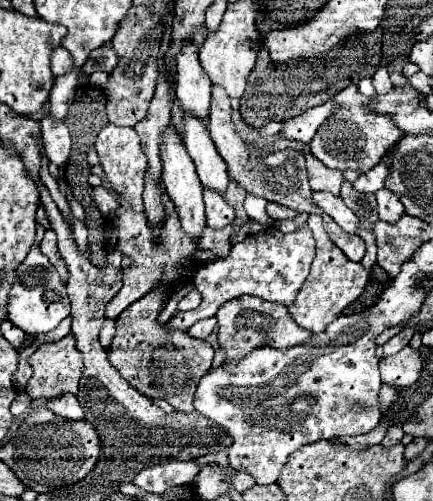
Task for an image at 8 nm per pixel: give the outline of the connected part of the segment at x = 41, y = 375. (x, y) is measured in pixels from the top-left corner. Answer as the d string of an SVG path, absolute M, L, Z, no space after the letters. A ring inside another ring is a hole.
M67 335L55 343L43 343L31 357L29 365L33 367L33 375L25 387L25 393L29 393L33 399L49 401L51 397L61 397L63 393L77 393L79 379L83 373L83 353L75 347L75 335Z

